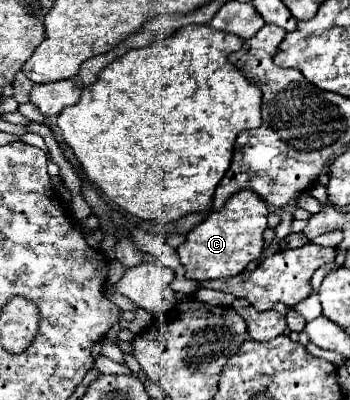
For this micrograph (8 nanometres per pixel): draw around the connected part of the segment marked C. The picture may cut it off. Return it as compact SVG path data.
M242 189L234 193L220 211L212 211L204 223L192 229L186 235L186 241L176 249L180 263L186 269L188 279L208 281L208 279L224 279L236 277L242 269L260 257L264 249L264 231L266 231L268 207L258 197L258 193L250 189Z

